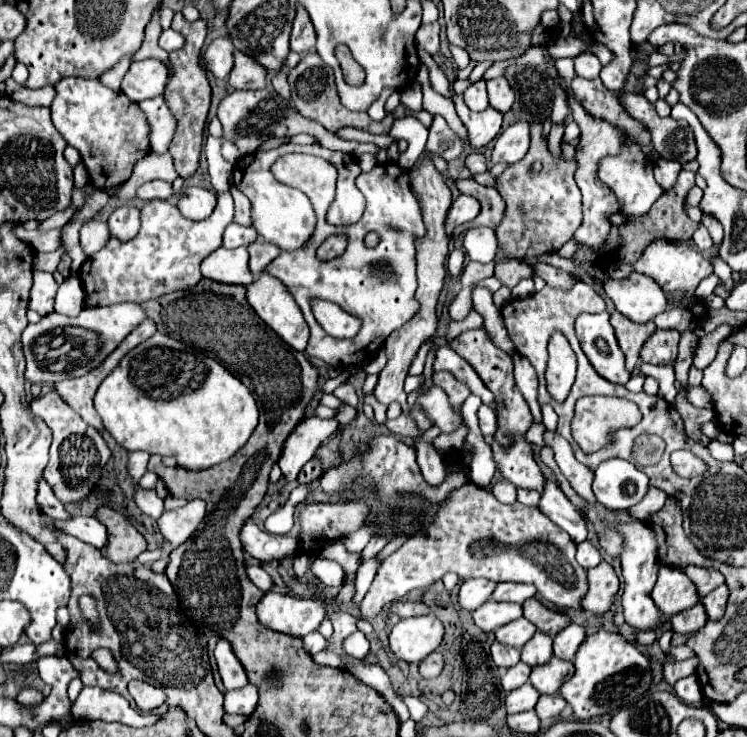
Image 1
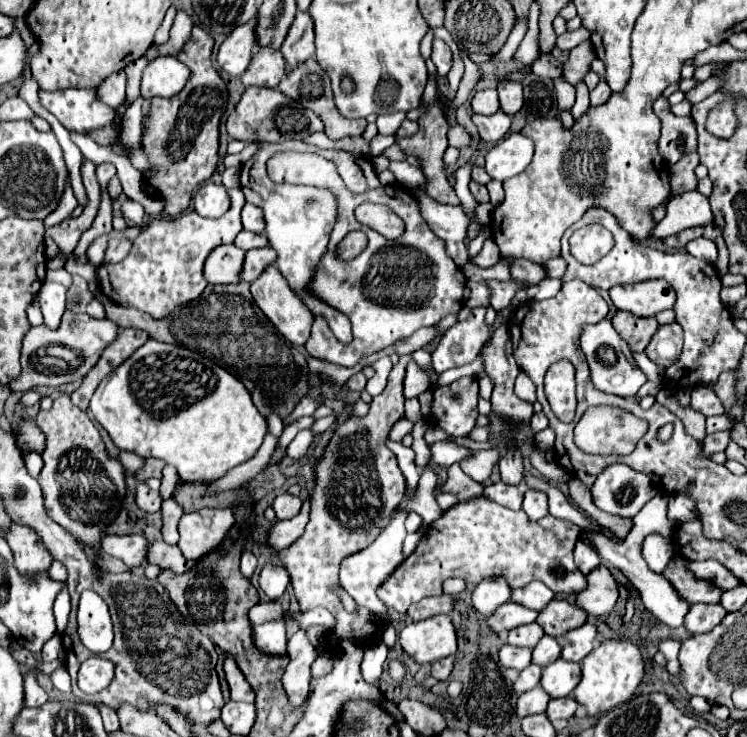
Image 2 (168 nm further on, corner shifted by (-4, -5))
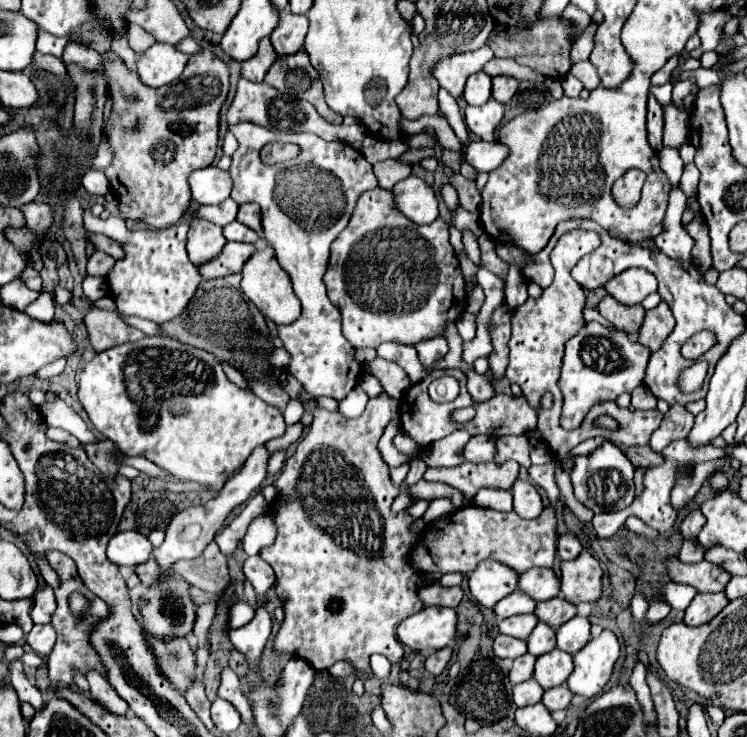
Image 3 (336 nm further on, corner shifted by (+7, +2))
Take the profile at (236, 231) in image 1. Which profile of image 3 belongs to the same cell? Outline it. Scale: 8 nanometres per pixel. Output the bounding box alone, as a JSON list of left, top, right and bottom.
[224,222,258,242]

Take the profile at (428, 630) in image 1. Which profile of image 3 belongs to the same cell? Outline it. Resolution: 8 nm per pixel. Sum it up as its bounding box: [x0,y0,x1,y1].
[396,606,456,652]

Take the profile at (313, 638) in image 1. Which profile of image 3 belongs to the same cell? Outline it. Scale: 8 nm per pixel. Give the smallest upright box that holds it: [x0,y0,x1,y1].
[370,654,391,679]

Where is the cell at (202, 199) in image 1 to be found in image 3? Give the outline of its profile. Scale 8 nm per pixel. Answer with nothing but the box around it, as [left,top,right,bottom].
[188,166,232,206]

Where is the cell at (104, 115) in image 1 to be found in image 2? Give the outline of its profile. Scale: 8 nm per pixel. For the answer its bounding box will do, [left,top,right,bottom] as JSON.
[39,89,115,133]

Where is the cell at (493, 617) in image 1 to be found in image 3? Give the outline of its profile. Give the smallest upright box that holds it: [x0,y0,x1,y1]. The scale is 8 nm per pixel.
[494,590,536,618]

